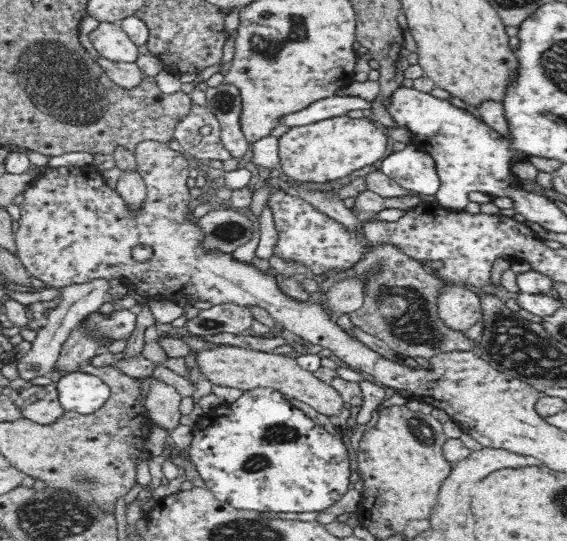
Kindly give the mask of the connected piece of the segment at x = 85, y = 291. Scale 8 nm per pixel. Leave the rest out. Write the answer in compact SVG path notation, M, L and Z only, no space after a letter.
M95 279L90 283L68 285L56 288L56 290L60 296L57 298L54 309L51 307L48 313L48 323L43 328L38 329L28 353L18 360L20 378L27 382L35 377L48 376L56 364L62 345L68 339L70 332L80 324L84 315L88 315L92 311L99 311L102 304L109 300L106 293L108 291L108 280L106 279Z

